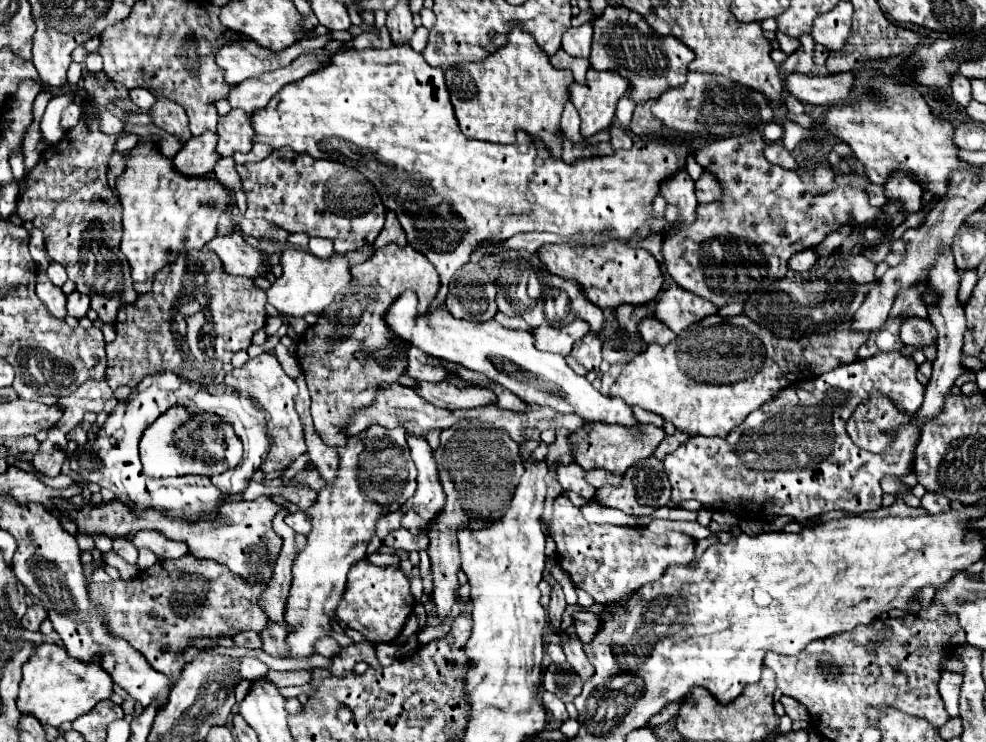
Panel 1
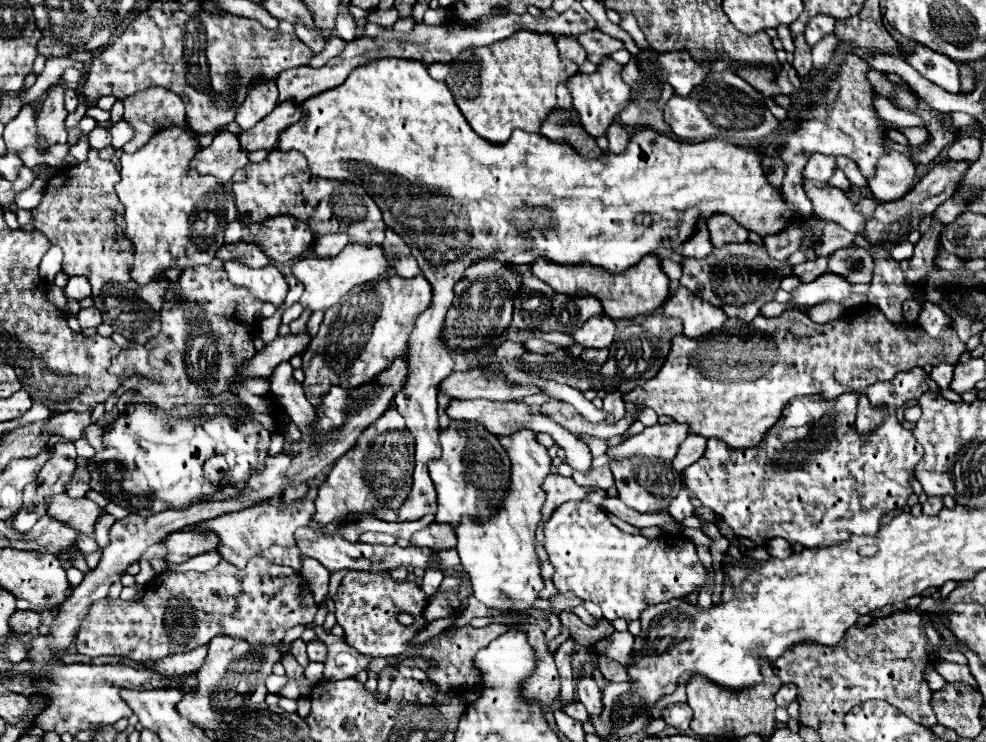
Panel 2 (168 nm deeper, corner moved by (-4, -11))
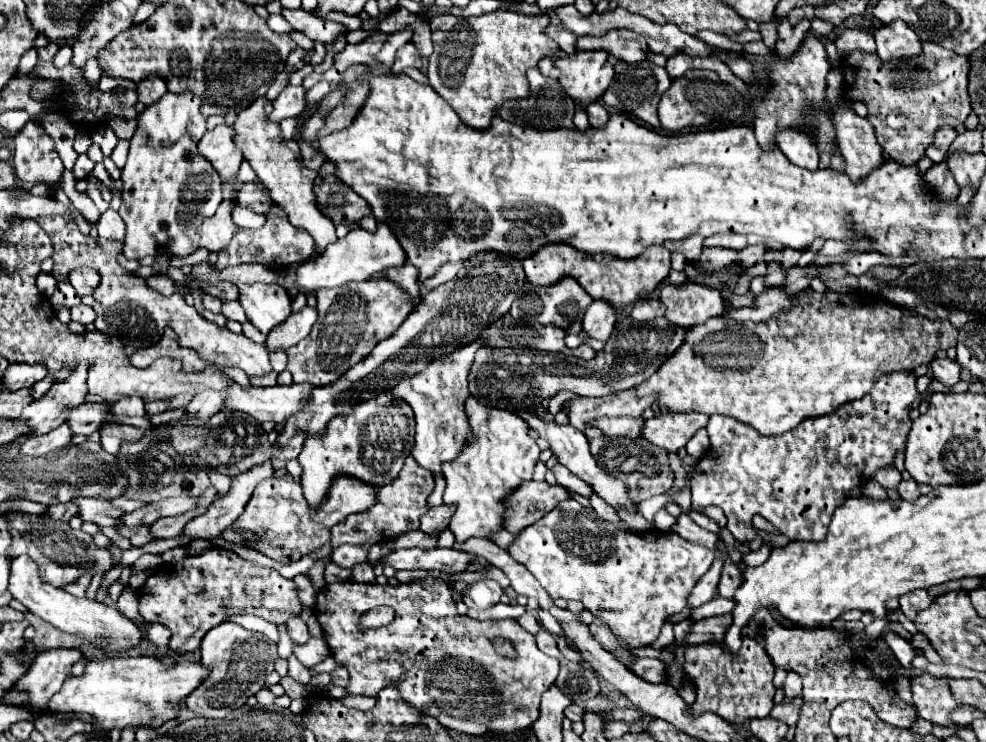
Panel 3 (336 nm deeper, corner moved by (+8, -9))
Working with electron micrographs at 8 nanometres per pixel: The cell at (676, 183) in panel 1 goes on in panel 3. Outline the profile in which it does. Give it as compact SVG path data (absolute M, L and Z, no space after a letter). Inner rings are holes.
M694 235L694 237L688 237L684 241L676 241L674 243L674 251L682 253L688 261L696 261L702 253L702 237L700 235Z

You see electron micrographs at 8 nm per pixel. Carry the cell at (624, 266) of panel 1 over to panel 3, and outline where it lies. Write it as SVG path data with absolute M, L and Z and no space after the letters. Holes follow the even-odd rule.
M546 245L544 249L538 249L532 257L524 259L524 273L526 279L532 285L540 285L540 287L548 287L554 285L556 281L566 277L576 279L584 291L588 291L588 295L592 299L600 299L606 301L608 305L612 305L616 311L626 311L630 307L634 307L638 301L650 299L652 291L660 285L660 281L664 281L664 277L670 271L670 253L656 245L652 249L646 250L635 259L618 259L609 253L597 253L594 255L586 255L576 251L570 245Z

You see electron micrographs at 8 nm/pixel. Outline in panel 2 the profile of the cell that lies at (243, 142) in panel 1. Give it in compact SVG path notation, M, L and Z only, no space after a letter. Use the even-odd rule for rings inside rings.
M288 99L280 103L268 117L264 117L252 131L242 131L240 133L240 143L246 151L256 151L256 149L266 149L270 151L274 143L278 141L280 133L300 121L302 111L294 99Z

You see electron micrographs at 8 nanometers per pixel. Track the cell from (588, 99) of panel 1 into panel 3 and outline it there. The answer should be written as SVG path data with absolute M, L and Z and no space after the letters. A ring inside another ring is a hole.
M584 51L554 61L560 69L560 85L568 97L582 109L596 103L614 79L614 67L608 63L606 51Z

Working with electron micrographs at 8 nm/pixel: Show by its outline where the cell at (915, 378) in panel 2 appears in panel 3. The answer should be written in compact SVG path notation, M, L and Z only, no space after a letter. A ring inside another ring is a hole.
M886 373L874 384L872 393L864 395L862 399L845 403L824 417L810 417L796 429L770 437L758 435L750 425L744 425L736 419L714 415L706 425L710 435L708 455L700 459L690 471L692 507L696 511L708 505L720 507L728 519L726 529L736 541L742 543L750 543L756 537L752 527L754 515L762 515L790 541L824 541L834 509L844 505L850 491L862 487L862 483L872 479L876 471L894 467L896 453L904 449L908 429L912 427L908 405L916 399L916 395L918 391L914 373Z

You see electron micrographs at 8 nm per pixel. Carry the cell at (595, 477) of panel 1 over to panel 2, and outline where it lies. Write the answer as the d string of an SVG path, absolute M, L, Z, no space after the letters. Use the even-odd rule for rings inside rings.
M608 465L604 467L598 467L598 469L592 469L592 471L574 471L572 473L572 479L578 483L578 485L586 485L586 487L612 487L614 485L614 477L612 477L612 471Z

